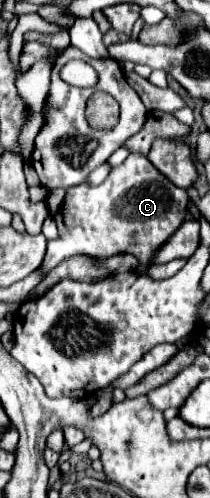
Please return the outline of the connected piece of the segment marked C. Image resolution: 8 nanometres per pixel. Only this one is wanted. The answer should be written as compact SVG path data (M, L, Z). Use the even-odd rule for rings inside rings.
M130 154L120 166L110 170L100 186L88 188L80 184L68 190L52 190L52 194L46 196L46 204L60 228L58 238L48 240L40 272L46 278L60 262L84 254L94 258L128 252L134 254L142 266L148 266L148 258L152 258L156 246L164 244L184 220L188 202L188 192L168 182L168 178L164 178L146 156L140 158L140 154Z

